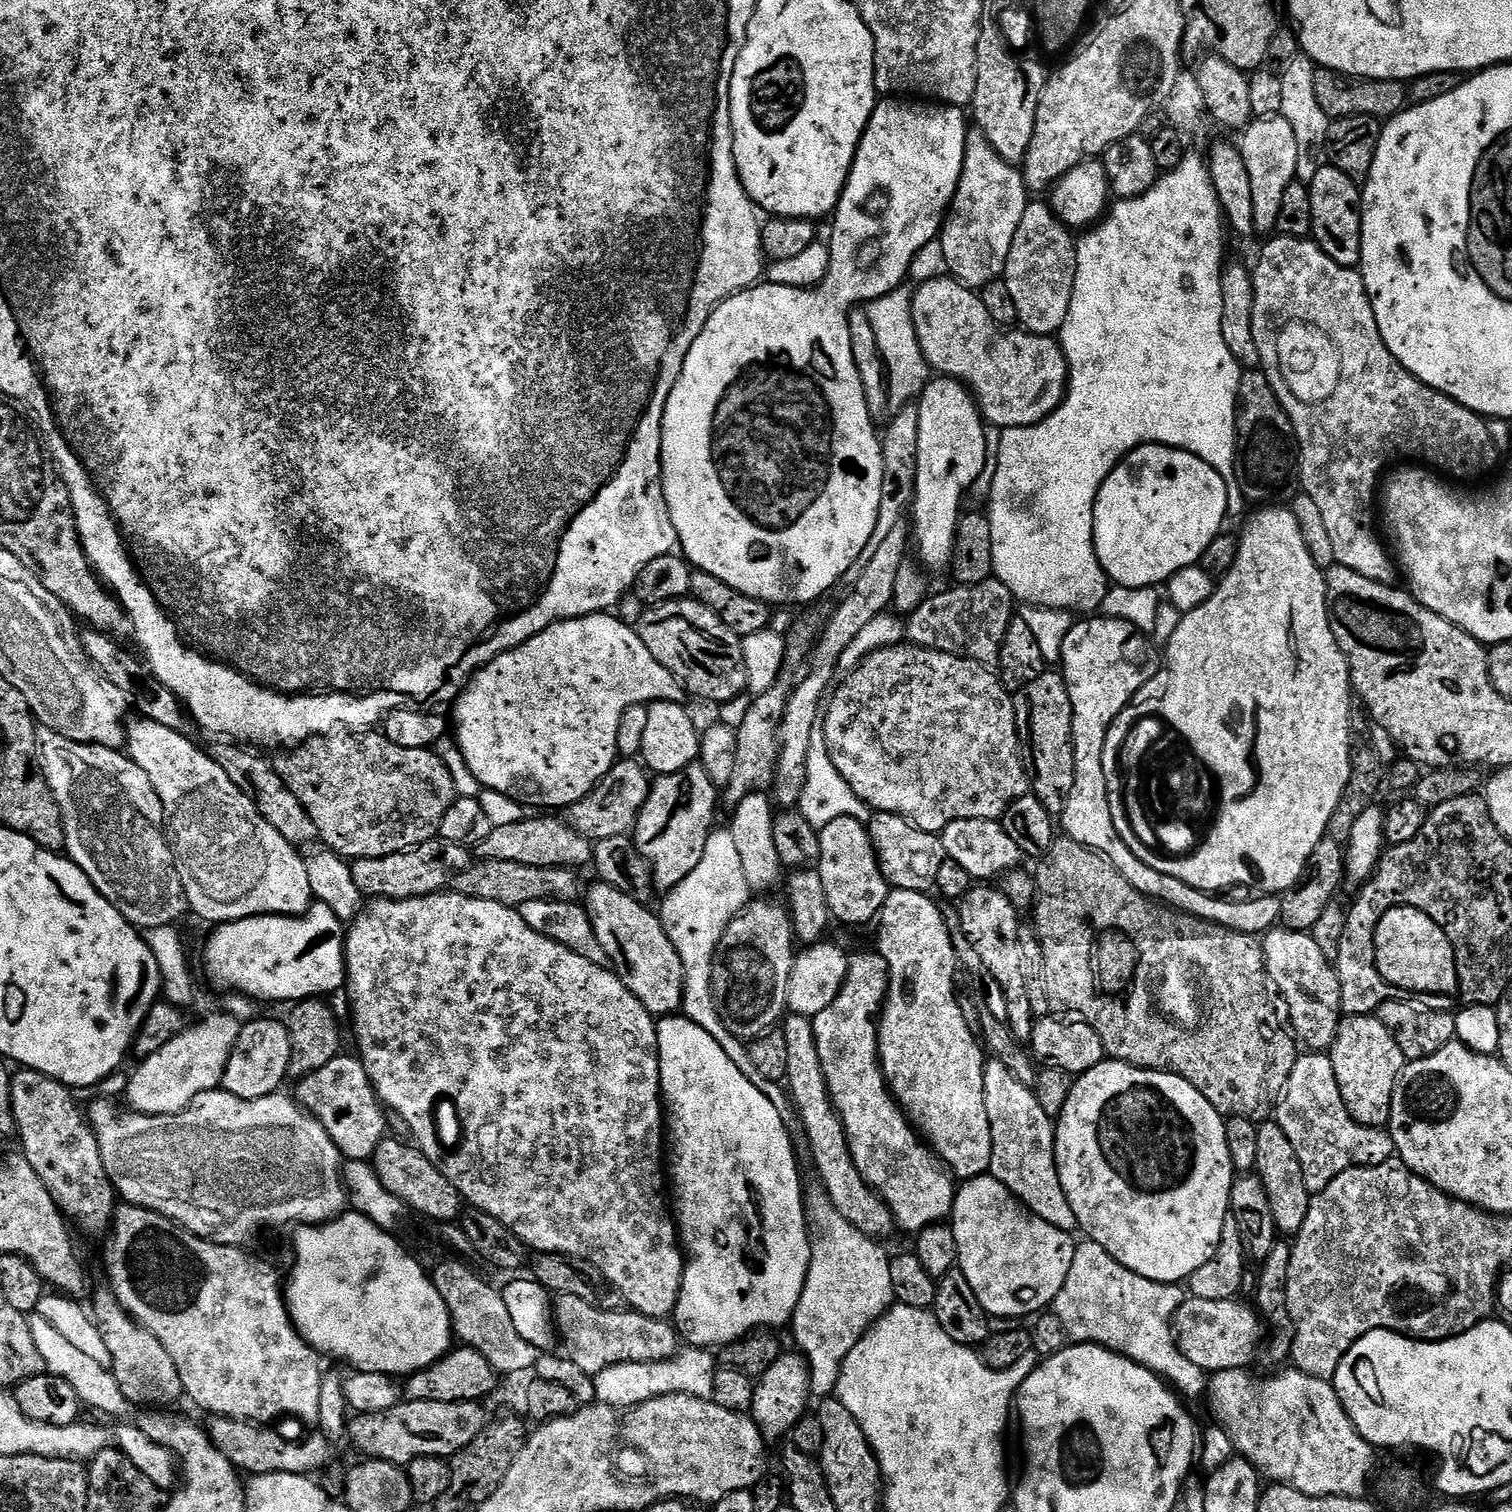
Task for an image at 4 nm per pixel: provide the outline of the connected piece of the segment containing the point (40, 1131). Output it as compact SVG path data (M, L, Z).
M29 1068L17 1071L10 1086L10 1102L14 1108L14 1122L16 1136L24 1149L24 1159L34 1166L38 1178L46 1186L46 1190L54 1198L61 1212L77 1229L84 1232L107 1233L112 1227L112 1218L118 1207L118 1197L112 1187L110 1178L106 1174L106 1166L102 1166L102 1154L98 1150L98 1138L94 1134L92 1125L88 1122L85 1109L75 1100L73 1089L60 1084L41 1072Z

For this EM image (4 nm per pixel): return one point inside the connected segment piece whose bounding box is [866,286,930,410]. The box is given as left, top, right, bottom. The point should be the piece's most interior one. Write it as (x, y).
(908, 372)

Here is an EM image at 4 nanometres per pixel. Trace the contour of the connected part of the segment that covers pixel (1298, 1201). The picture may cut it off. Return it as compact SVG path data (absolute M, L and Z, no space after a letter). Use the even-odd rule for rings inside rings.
M1264 1122L1258 1127L1258 1162L1255 1171L1266 1186L1266 1194L1270 1198L1270 1210L1274 1210L1277 1233L1284 1238L1295 1238L1302 1230L1312 1196L1306 1186L1306 1178L1302 1174L1302 1162L1298 1162L1298 1154L1290 1138L1286 1138L1282 1126L1278 1126L1275 1122Z

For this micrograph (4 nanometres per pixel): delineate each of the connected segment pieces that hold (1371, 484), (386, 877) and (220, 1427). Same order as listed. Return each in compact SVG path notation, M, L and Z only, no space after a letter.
M1276 234L1269 240L1272 241L1261 250L1260 257L1256 260L1256 268L1254 264L1251 269L1254 282L1254 342L1258 342L1260 368L1266 374L1266 378L1270 378L1270 386L1274 386L1274 394L1278 394L1278 402L1282 402L1296 431L1296 442L1300 446L1299 487L1302 489L1303 495L1314 498L1318 510L1322 510L1322 518L1326 521L1326 531L1330 533L1330 539L1334 546L1336 563L1362 574L1362 578L1370 578L1379 584L1395 585L1397 583L1396 576L1398 580L1398 568L1385 541L1383 544L1379 534L1376 533L1378 516L1377 513L1376 516L1372 513L1372 507L1375 504L1377 507L1378 504L1378 485L1385 475L1384 467L1391 460L1400 460L1396 462L1416 461L1439 470L1445 477L1456 482L1476 480L1479 476L1486 475L1495 466L1496 459L1498 459L1494 438L1490 438L1488 420L1479 416L1478 413L1470 411L1466 406L1462 406L1454 398L1423 384L1417 376L1410 374L1410 370L1406 370L1406 366L1402 366L1402 362L1398 362L1398 358L1394 358L1394 354L1390 354L1390 346L1386 346L1386 342L1382 342L1382 334L1378 330L1378 318L1374 318L1374 306L1368 297L1366 282L1356 268L1347 268L1334 262L1334 258L1330 258L1330 254L1326 254L1326 250L1322 250L1311 238Z
M433 838L405 852L386 854L382 858L353 860L351 865L354 882L365 897L377 900L409 900L445 891L456 875L473 862L473 853L464 845Z
M212 1416L209 1421L209 1424L206 1424L209 1438L212 1439L218 1450L222 1450L222 1454L226 1454L228 1461L241 1473L265 1476L275 1472L285 1472L286 1474L307 1476L316 1474L320 1467L323 1469L329 1463L327 1460L330 1441L323 1434L315 1434L316 1436L310 1437L309 1440L295 1444L292 1440L283 1440L275 1432L275 1427L272 1426L261 1426L246 1420L231 1420L225 1416Z

